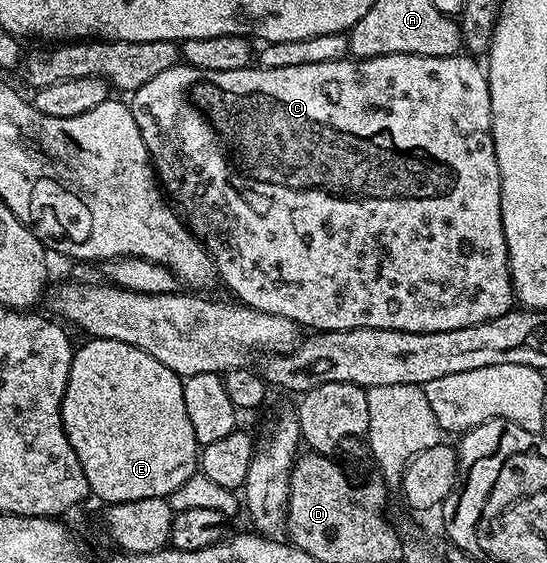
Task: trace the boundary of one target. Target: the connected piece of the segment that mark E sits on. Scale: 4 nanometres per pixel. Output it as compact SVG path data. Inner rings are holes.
M93 337L72 354L72 366L66 383L60 414L66 439L86 471L91 496L101 497L104 503L171 498L174 490L198 469L198 446L190 415L186 415L184 382L170 367L158 363L146 351L130 343Z

